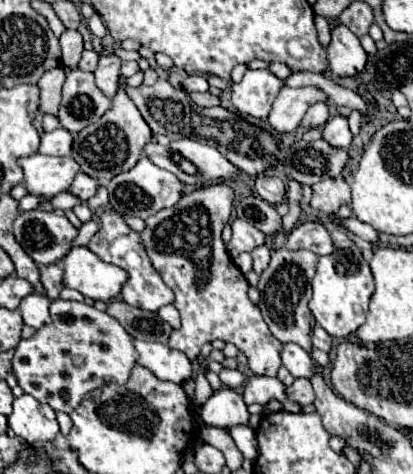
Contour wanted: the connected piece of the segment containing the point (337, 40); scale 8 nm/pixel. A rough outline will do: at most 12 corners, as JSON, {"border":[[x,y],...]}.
{"border":[[343,24],[331,30],[327,58],[337,76],[367,64],[359,38]]}

